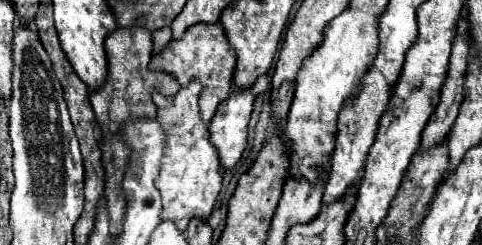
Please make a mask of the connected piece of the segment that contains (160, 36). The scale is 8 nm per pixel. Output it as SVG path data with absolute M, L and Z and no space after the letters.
M160 28L156 32L152 32L152 42L154 42L154 54L160 52L160 48L164 48L164 44L168 44L172 38L170 28Z

